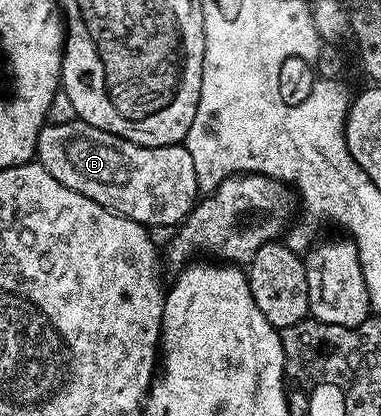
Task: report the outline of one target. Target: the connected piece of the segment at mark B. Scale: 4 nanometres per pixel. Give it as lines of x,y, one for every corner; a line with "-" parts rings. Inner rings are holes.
76,118
64,123
47,123
39,134
37,162
61,185
69,185
77,193
97,201
102,207
129,217
133,221
146,225
148,228
171,227
183,222
189,212
195,208
201,192
197,185
197,169
193,169
193,157
189,157
186,146
146,147
137,145
128,139
117,137
105,129
97,129
97,125
89,125
84,119

